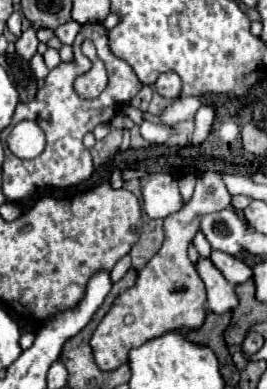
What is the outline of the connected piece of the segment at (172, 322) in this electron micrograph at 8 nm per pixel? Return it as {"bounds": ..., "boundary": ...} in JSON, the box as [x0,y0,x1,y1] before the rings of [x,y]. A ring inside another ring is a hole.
{"bounds":[90,173,232,371],"boundary":[[[204,173],[198,177],[196,191],[188,205],[164,219],[164,243],[160,251],[142,267],[134,287],[126,289],[116,297],[110,311],[104,315],[96,327],[90,347],[96,365],[102,371],[114,371],[120,365],[128,363],[128,351],[144,345],[150,339],[162,337],[174,329],[188,331],[200,329],[206,319],[206,287],[188,259],[188,245],[198,233],[202,215],[216,213],[230,207],[232,195],[224,187],[224,181],[218,173]],[[184,289],[184,291],[178,291]]]}

